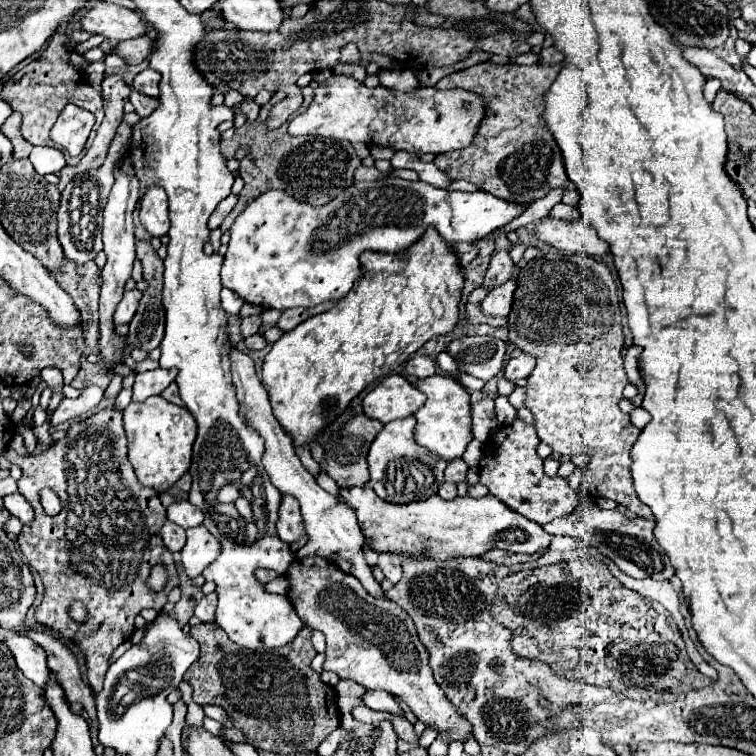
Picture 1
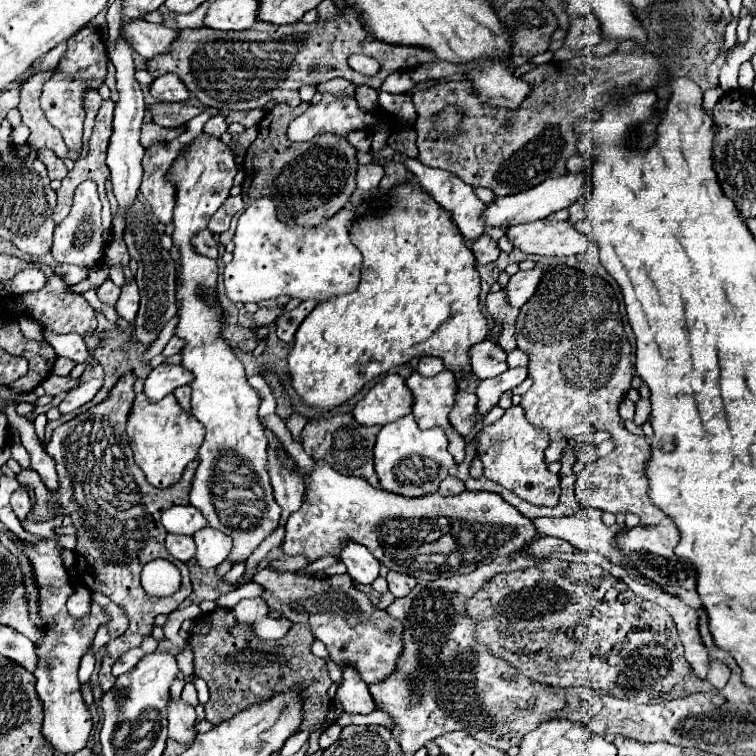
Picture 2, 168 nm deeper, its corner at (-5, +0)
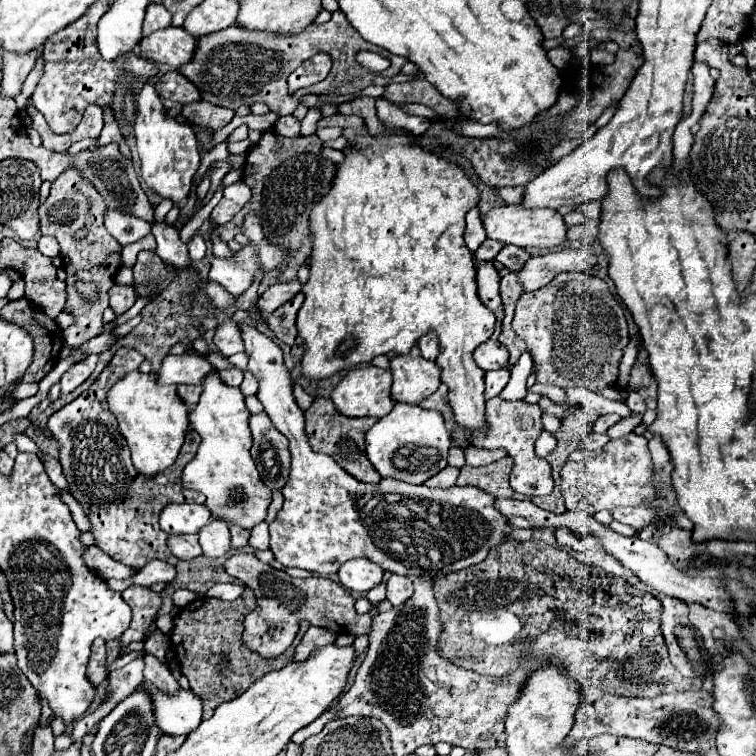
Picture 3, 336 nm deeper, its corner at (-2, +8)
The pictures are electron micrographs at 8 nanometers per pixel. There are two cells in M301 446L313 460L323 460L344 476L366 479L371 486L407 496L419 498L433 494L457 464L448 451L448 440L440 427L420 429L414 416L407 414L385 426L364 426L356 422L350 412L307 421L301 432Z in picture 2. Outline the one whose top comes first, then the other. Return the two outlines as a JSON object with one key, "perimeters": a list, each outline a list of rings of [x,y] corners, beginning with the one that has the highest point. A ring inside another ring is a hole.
{"perimeters":[[[[350,412],[335,416],[321,417],[307,421],[306,427],[301,432],[301,446],[308,456],[313,460],[323,460],[334,470],[344,476],[356,476],[366,479],[371,486],[379,487],[378,477],[374,466],[374,445],[376,436],[382,426],[364,426],[356,422],[354,415]]],[[[412,414],[382,426],[376,436],[373,451],[379,487],[408,498],[436,493],[441,482],[453,474],[457,466],[448,446],[447,435],[443,429],[420,429]]]]}

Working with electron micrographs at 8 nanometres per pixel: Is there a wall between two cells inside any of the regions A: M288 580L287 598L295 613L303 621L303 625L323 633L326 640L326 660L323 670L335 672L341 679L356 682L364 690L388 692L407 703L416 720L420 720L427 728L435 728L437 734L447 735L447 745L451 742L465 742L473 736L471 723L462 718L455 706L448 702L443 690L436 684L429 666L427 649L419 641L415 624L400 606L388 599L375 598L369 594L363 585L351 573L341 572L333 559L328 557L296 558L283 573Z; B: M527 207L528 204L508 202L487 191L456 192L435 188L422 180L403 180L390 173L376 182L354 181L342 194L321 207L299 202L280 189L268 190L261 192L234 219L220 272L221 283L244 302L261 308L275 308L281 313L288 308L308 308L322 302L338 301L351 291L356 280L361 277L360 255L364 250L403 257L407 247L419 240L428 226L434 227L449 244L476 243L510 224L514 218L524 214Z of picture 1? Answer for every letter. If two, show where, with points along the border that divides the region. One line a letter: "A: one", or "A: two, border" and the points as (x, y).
A: one
B: one

